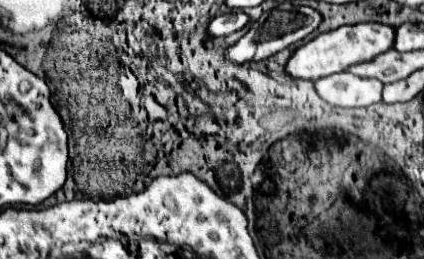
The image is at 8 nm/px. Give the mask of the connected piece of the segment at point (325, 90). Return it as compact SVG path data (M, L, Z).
M348 71L316 81L318 95L336 107L368 107L382 101L382 81L362 79Z

